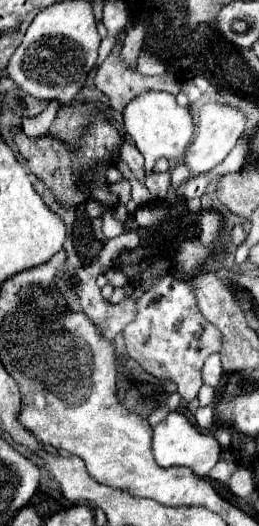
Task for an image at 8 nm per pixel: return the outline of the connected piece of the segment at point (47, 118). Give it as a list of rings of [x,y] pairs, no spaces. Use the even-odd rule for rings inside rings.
[[[51,102],[39,116],[35,116],[35,118],[23,118],[23,132],[25,132],[29,138],[47,136],[49,126],[51,126],[57,110],[59,110],[57,102]]]

